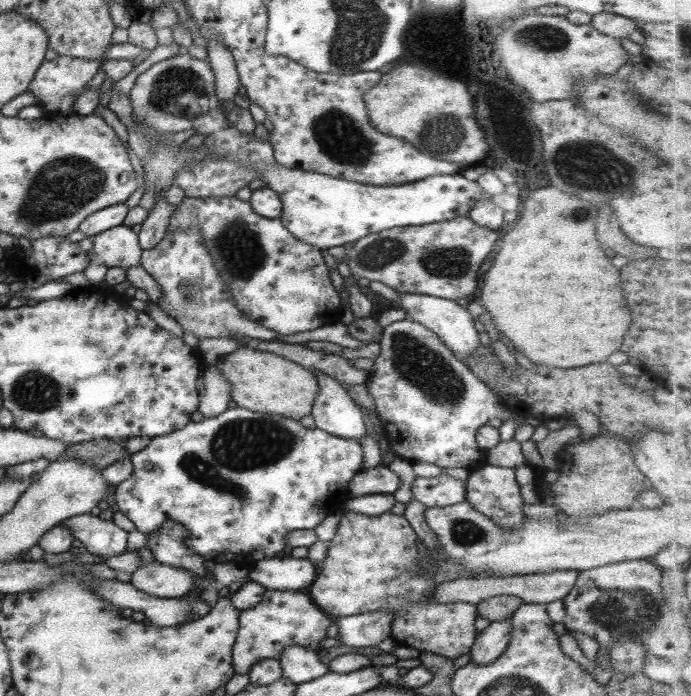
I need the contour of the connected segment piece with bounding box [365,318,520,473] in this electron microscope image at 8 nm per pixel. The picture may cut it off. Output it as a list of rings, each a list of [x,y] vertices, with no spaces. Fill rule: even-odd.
[[[405,318],[387,324],[382,328],[378,344],[381,351],[373,362],[365,386],[376,406],[375,412],[380,419],[391,452],[410,464],[427,462],[443,470],[446,467],[465,468],[470,473],[477,467],[487,464],[483,449],[475,442],[475,431],[489,418],[499,418],[503,422],[520,417],[510,414],[500,404],[496,394],[467,369],[433,331],[427,330],[418,322]]]

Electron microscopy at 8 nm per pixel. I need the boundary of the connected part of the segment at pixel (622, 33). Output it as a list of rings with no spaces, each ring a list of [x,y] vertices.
[[[601,12],[601,14],[595,14],[591,17],[589,25],[595,30],[616,39],[629,38],[631,42],[635,42],[639,47],[644,43],[645,34],[638,28],[638,23],[629,18]]]

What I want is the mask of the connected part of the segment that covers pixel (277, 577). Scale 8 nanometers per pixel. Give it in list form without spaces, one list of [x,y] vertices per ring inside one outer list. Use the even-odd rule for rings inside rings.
[[[291,556],[265,558],[249,567],[248,580],[266,590],[297,592],[311,586],[316,566],[304,558]]]

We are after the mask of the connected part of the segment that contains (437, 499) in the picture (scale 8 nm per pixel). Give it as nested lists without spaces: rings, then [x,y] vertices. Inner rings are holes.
[[[446,475],[425,478],[416,477],[411,483],[411,499],[421,502],[425,508],[443,508],[464,502],[464,482]]]

